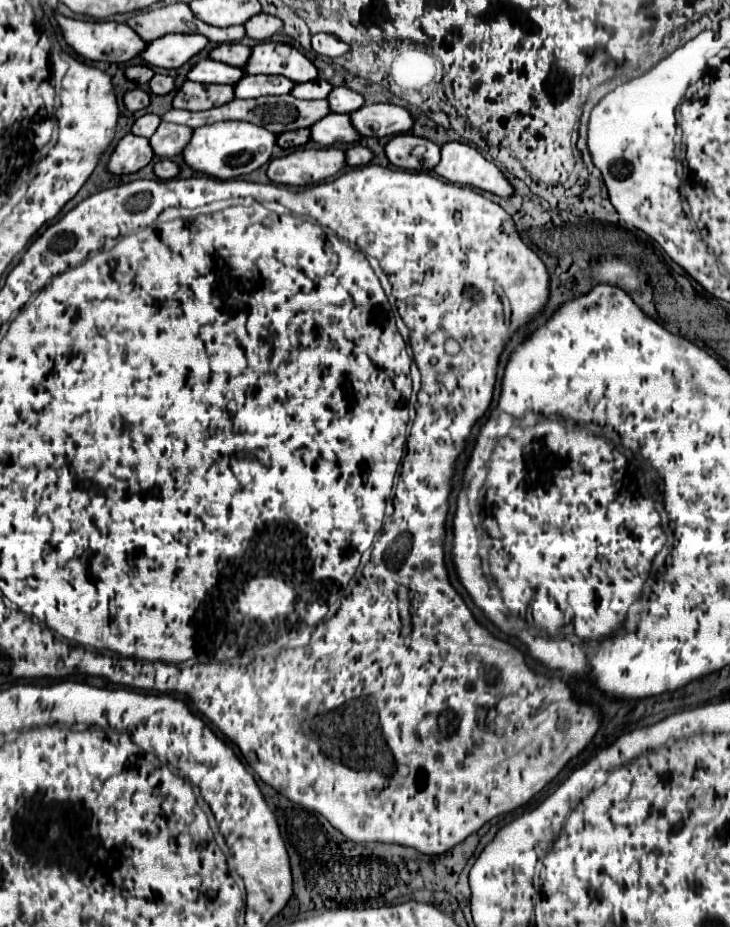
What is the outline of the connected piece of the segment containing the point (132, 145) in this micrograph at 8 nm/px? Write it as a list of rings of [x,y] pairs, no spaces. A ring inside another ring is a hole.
[[[128,134],[118,142],[116,150],[112,152],[108,170],[112,174],[130,174],[130,172],[138,172],[152,160],[154,160],[154,150],[150,146],[150,140]]]

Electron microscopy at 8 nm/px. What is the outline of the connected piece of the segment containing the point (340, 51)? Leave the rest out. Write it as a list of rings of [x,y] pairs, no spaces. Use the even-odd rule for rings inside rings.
[[[316,34],[312,38],[312,48],[322,54],[322,56],[330,56],[330,58],[338,58],[350,52],[350,46],[344,44],[342,40],[338,40],[332,34]]]

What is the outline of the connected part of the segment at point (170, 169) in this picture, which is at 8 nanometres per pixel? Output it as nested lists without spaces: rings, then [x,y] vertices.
[[[158,160],[154,166],[154,172],[158,178],[174,178],[180,172],[180,166],[172,160]]]

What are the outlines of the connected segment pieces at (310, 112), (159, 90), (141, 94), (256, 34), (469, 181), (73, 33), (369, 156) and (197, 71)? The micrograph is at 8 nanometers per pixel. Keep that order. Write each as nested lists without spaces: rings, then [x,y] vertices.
[[[262,96],[262,98],[254,98],[254,100],[232,100],[232,104],[224,104],[220,108],[212,108],[212,110],[204,110],[204,112],[188,112],[188,110],[168,110],[162,120],[166,122],[174,122],[174,124],[186,124],[190,128],[200,128],[206,124],[214,124],[216,120],[244,120],[244,122],[252,122],[258,124],[262,128],[268,128],[270,132],[282,134],[282,132],[290,132],[290,130],[298,130],[298,128],[310,128],[314,126],[318,120],[322,120],[324,116],[328,116],[330,104],[328,100],[298,100],[294,96]]]
[[[156,74],[152,80],[150,80],[150,90],[154,94],[170,94],[174,90],[174,78],[172,76],[164,76],[164,74]]]
[[[134,88],[130,92],[126,92],[124,96],[124,104],[130,112],[136,112],[136,110],[142,110],[150,104],[150,92],[148,90],[142,90],[142,88]]]
[[[260,14],[260,16],[254,16],[252,20],[248,20],[248,26],[246,26],[246,34],[254,40],[270,40],[274,34],[282,32],[282,20],[276,18],[276,16],[268,16],[268,14]]]
[[[448,142],[442,146],[442,160],[434,170],[452,184],[480,188],[500,198],[512,198],[514,188],[500,168],[486,160],[476,148],[464,142]]]
[[[56,14],[56,20],[62,28],[66,42],[84,58],[88,60],[106,60],[106,62],[130,62],[132,58],[140,56],[148,42],[144,42],[128,24],[120,22],[84,22],[72,20],[62,14]]]
[[[354,144],[348,152],[346,152],[346,156],[348,156],[348,164],[350,166],[366,166],[366,164],[370,164],[372,160],[374,160],[374,152],[370,150],[370,148],[366,148],[366,146],[362,146],[362,144]]]
[[[202,60],[190,72],[188,78],[202,84],[236,84],[244,76],[242,68],[228,66],[216,60]]]

